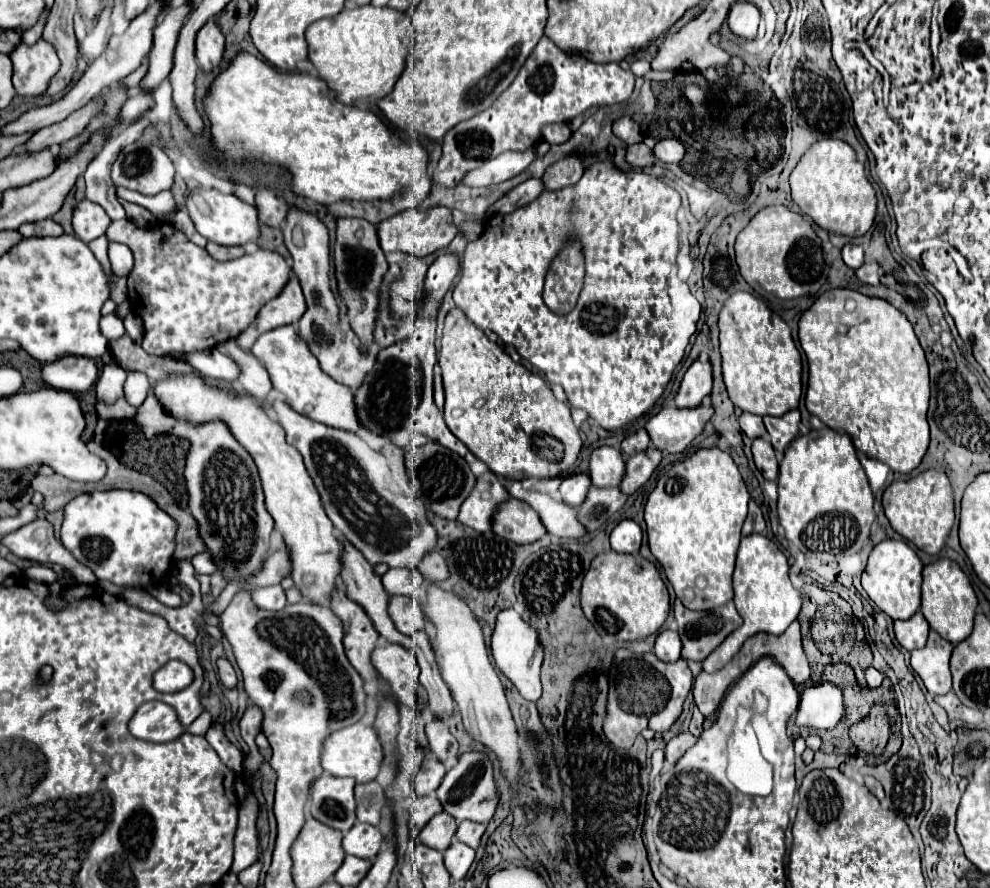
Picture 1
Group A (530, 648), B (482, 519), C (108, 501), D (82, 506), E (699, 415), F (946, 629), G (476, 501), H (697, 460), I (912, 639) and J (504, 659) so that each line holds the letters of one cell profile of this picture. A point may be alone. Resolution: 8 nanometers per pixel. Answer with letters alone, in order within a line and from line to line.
A J
B G
C D
E
F
H
I

